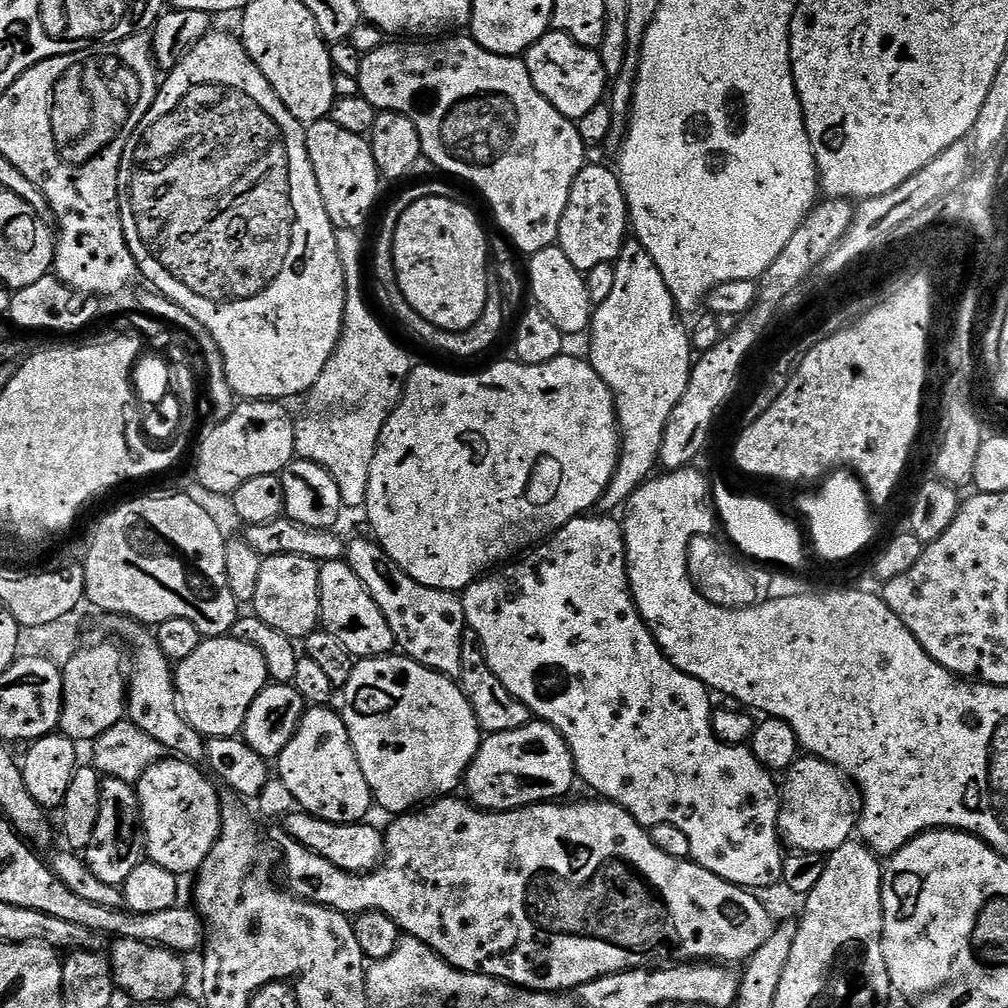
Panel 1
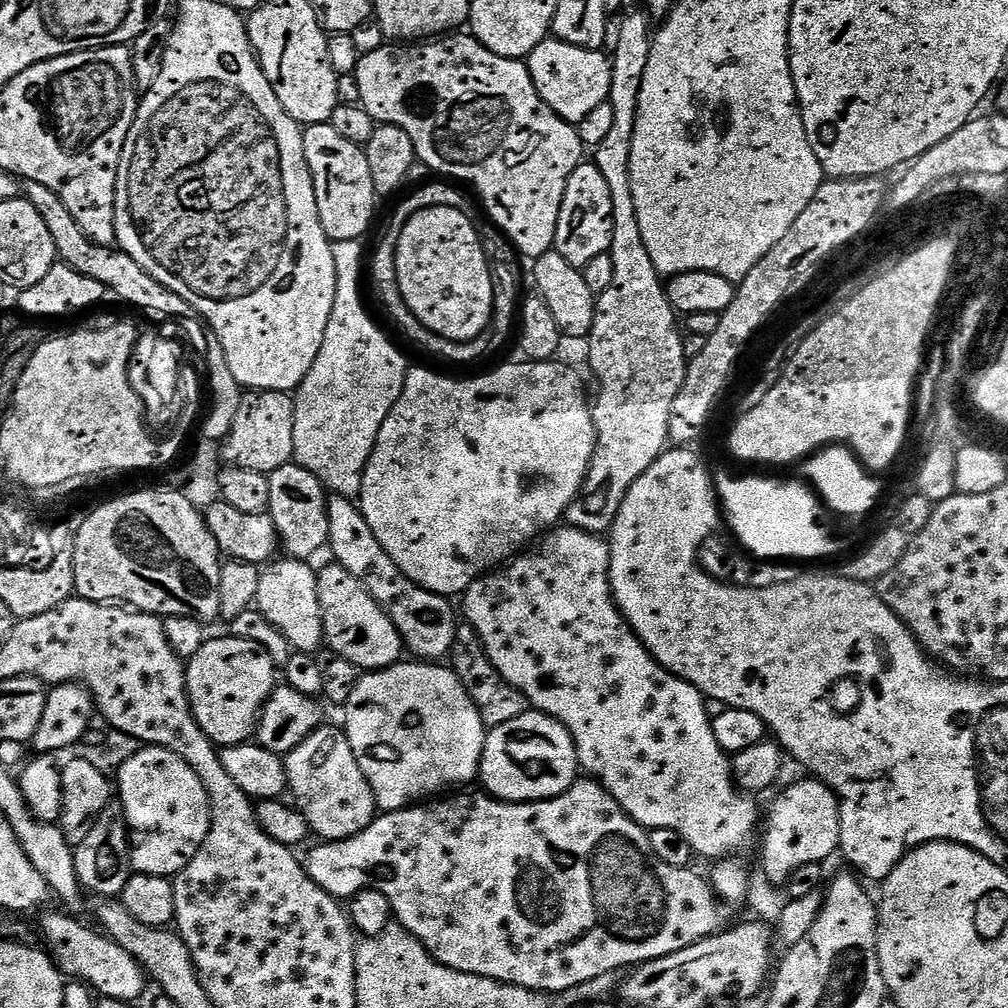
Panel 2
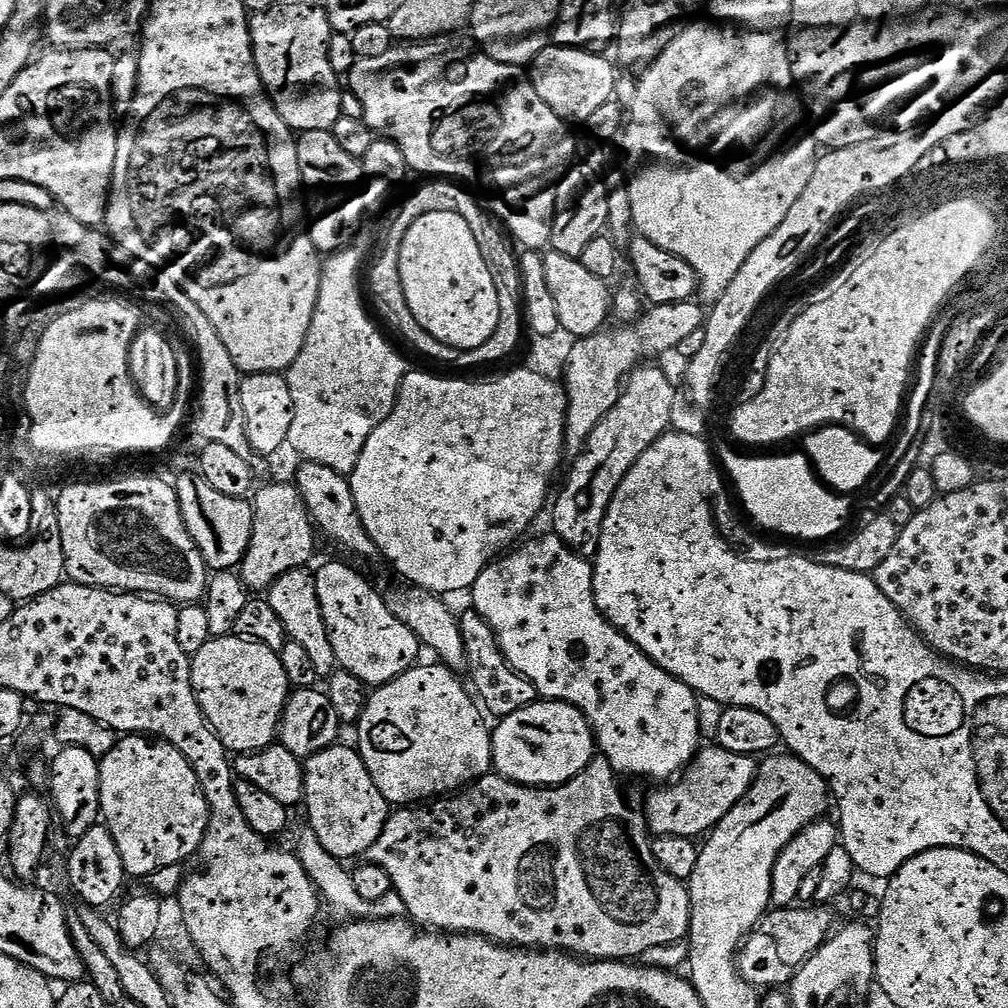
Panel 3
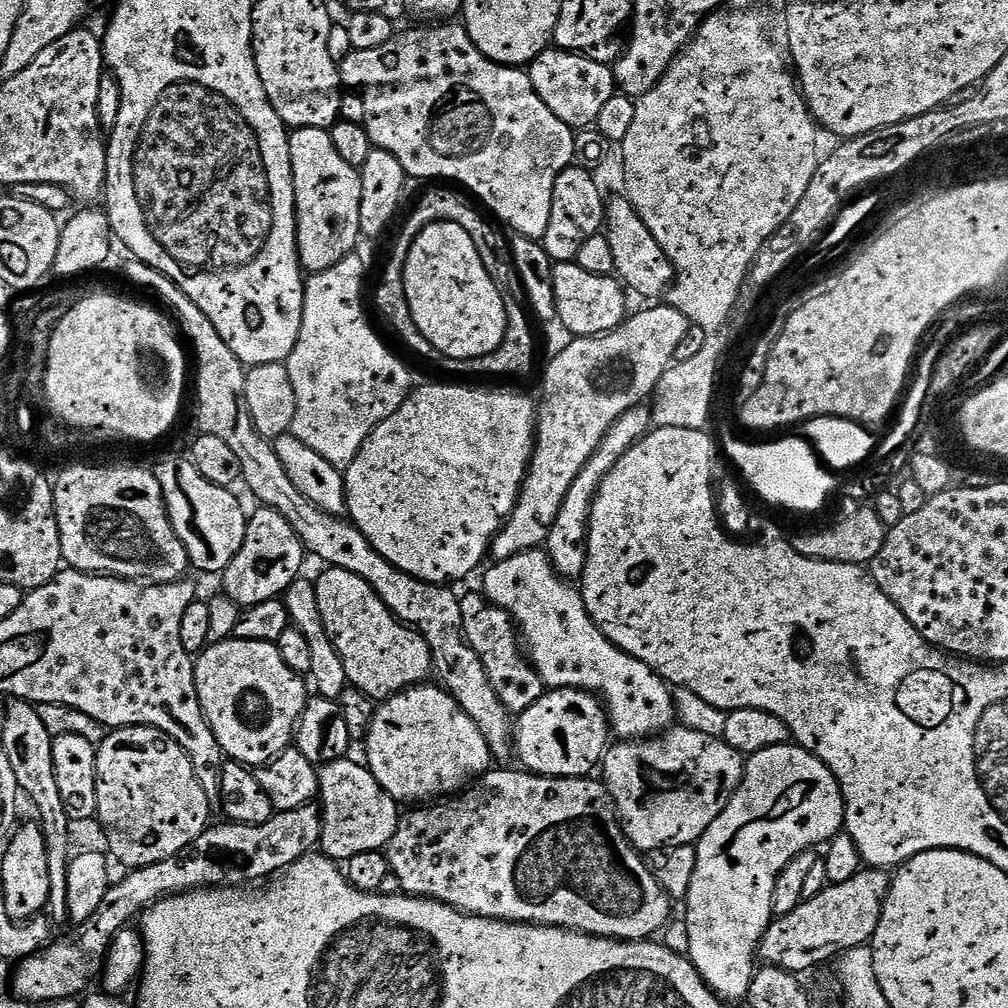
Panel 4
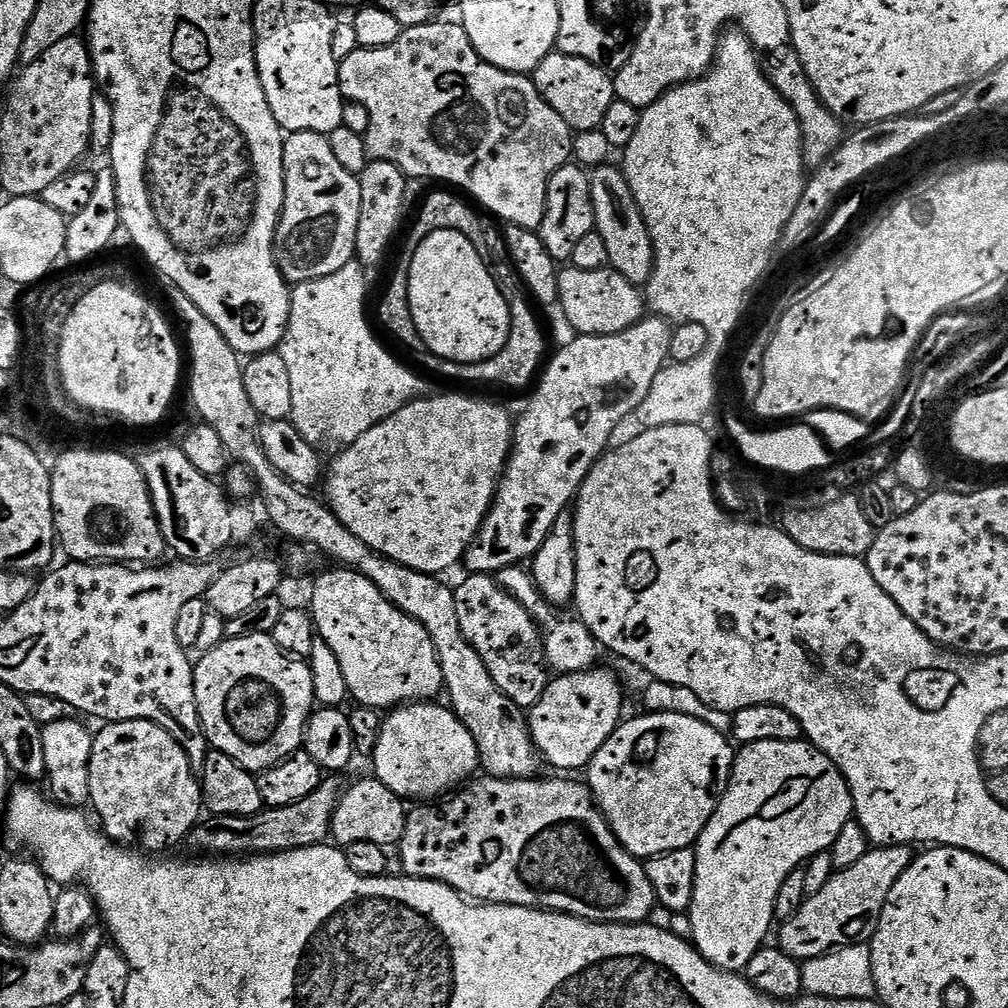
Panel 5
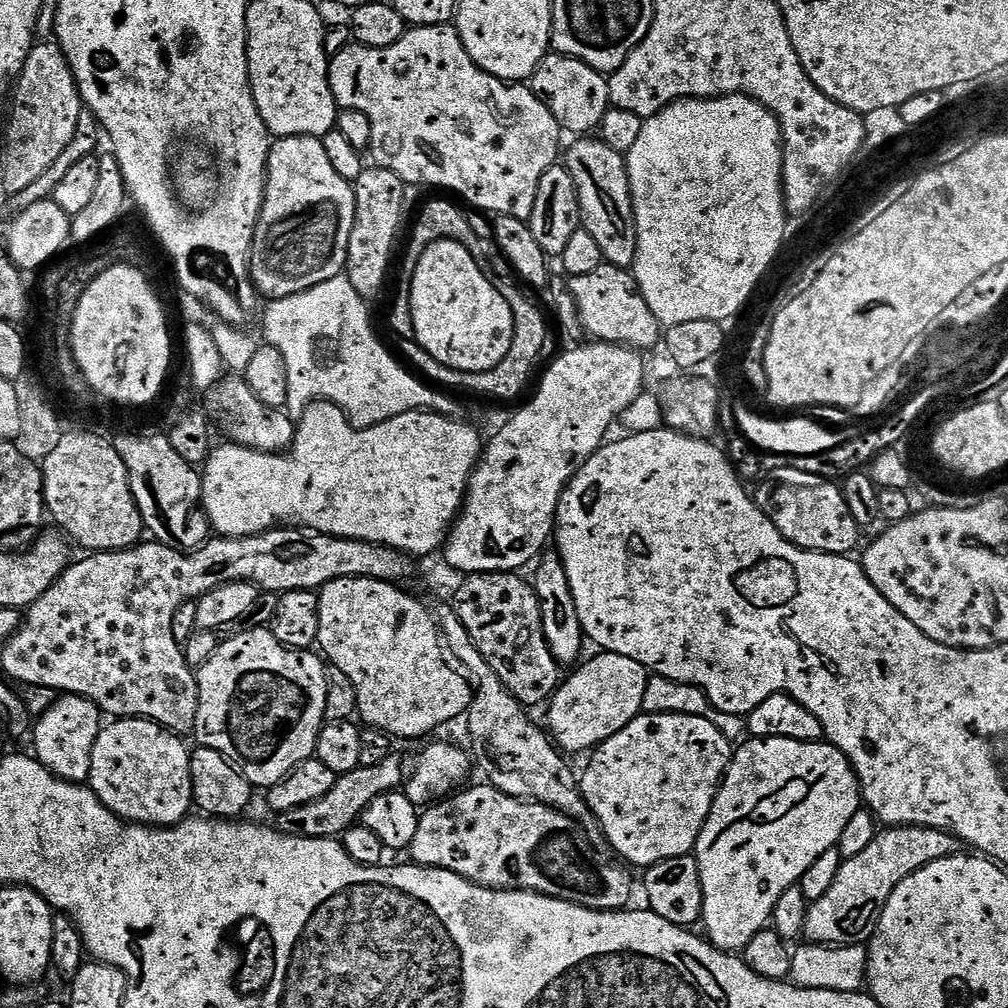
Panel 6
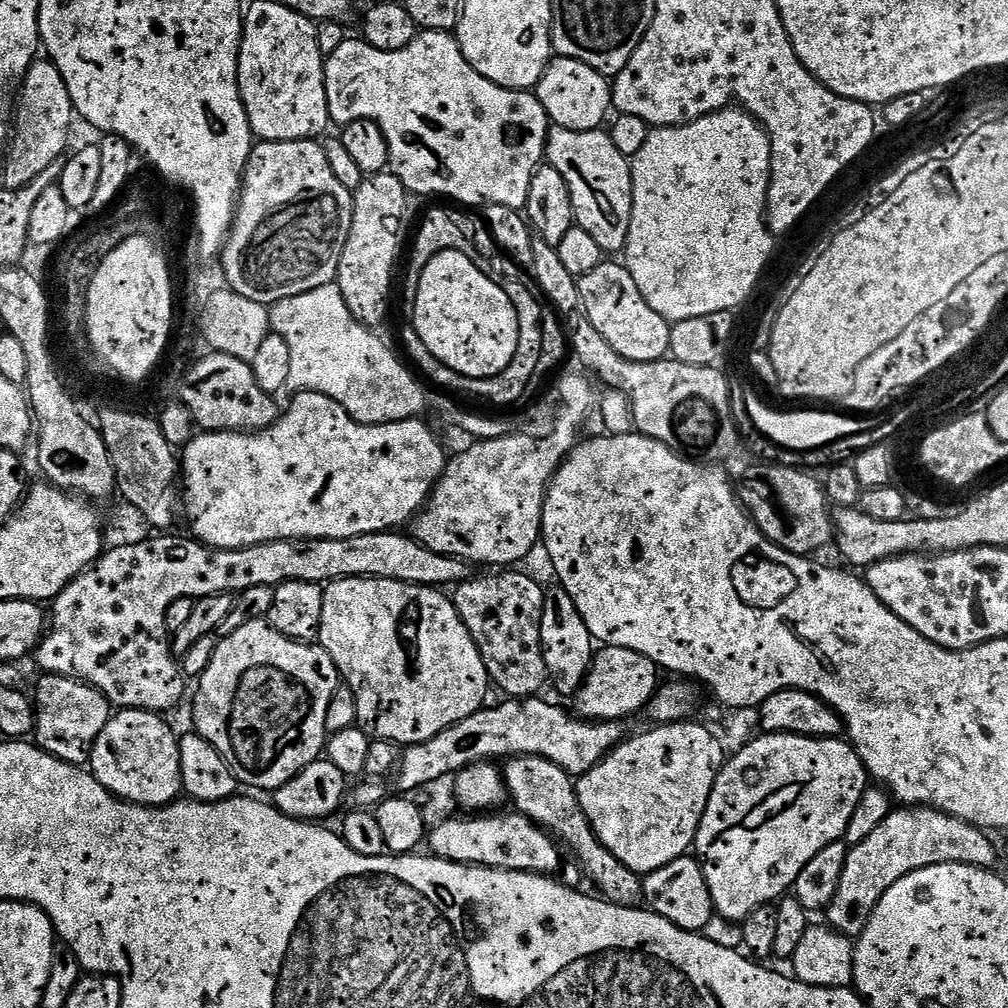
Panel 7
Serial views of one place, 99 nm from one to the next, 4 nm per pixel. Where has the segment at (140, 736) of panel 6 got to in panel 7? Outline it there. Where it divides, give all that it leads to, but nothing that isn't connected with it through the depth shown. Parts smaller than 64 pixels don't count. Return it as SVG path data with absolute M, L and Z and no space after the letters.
M137 708L117 711L96 739L90 757L90 771L106 790L131 804L162 808L181 795L180 741L159 712Z

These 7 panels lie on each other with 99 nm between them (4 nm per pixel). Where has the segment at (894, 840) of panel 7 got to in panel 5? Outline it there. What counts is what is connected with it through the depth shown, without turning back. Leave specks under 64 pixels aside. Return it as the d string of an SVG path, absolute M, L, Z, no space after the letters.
M902 844L889 848L876 846L868 851L866 858L854 862L854 866L833 871L826 886L822 886L818 894L808 896L794 918L779 925L778 947L793 960L803 962L818 958L823 952L871 941L876 923L890 898L890 890L894 890L894 882L902 878L913 859L911 847Z

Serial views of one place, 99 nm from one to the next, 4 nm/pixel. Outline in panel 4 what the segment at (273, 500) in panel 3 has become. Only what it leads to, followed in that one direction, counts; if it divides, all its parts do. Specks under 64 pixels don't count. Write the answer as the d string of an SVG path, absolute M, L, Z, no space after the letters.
M263 506L256 509L256 513L248 516L248 529L242 550L234 554L234 562L230 562L222 574L223 595L230 597L242 610L258 606L258 602L283 597L284 591L301 575L300 567L306 557L306 549L298 534L282 514Z

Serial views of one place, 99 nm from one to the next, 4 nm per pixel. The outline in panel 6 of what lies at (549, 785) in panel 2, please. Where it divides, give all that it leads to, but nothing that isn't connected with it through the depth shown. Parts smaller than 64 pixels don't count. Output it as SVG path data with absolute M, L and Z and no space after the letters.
M603 650L595 654L597 656L593 660L585 659L575 669L577 672L557 687L546 704L547 731L556 747L565 753L587 753L599 748L602 742L618 734L618 730L625 728L642 712L643 695L650 677L648 669L634 658L626 658L622 654Z

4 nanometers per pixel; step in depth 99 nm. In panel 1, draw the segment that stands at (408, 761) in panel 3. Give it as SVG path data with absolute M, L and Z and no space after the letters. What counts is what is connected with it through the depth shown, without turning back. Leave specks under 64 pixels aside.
M403 654L369 656L356 660L350 682L342 690L342 715L358 766L366 774L373 801L392 814L407 814L433 798L444 798L461 787L472 759L482 743L482 733L474 718L474 710L451 676L430 670Z

